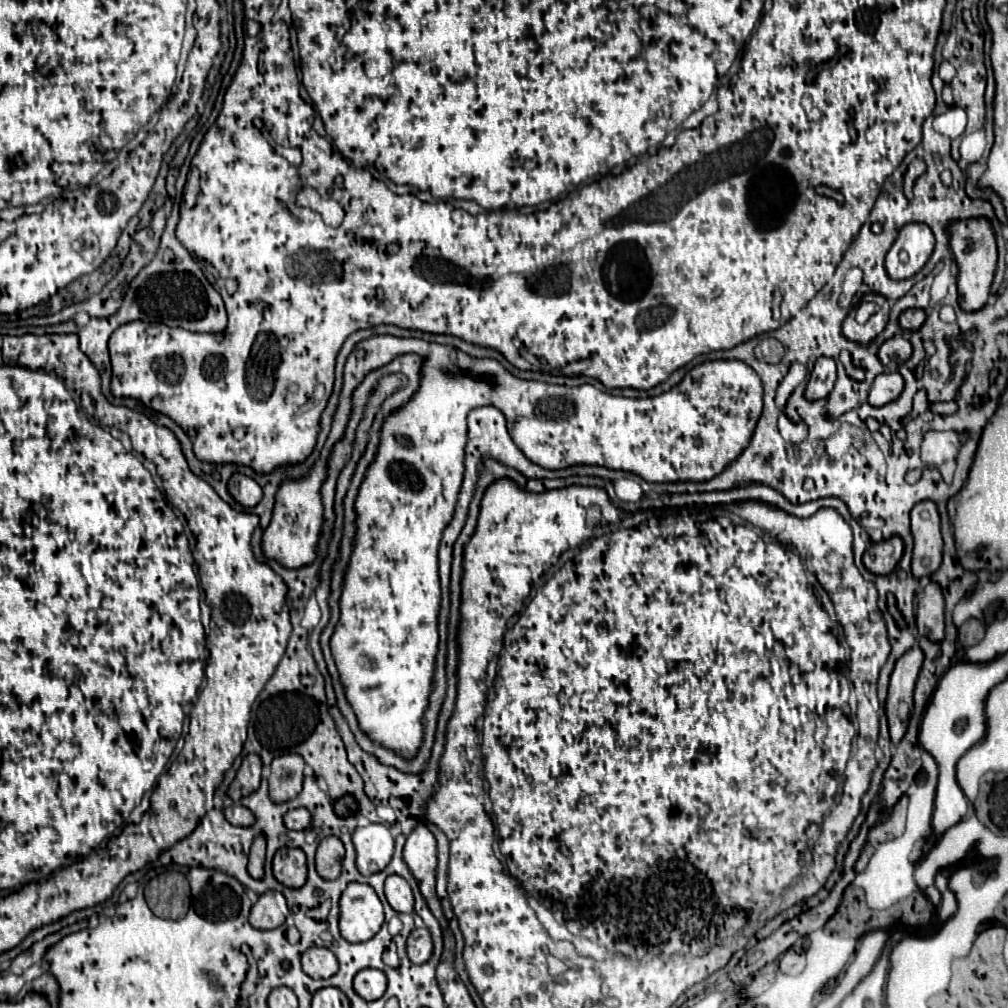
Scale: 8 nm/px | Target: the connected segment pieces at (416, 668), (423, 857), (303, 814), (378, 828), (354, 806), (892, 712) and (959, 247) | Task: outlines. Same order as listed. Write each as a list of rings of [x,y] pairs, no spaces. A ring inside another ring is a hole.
[[[372,336],[360,342],[344,368],[344,386],[340,404],[334,414],[332,432],[324,444],[320,458],[316,460],[310,476],[296,482],[282,482],[278,490],[278,502],[274,506],[269,526],[264,531],[261,549],[266,558],[276,560],[286,568],[302,568],[316,560],[318,540],[322,536],[324,506],[322,506],[322,482],[328,476],[328,458],[336,442],[344,438],[346,424],[350,420],[350,394],[354,386],[366,378],[370,370],[378,370],[386,362],[392,362],[398,354],[416,352],[424,356],[424,366],[430,366],[432,380],[420,382],[420,390],[398,412],[386,418],[382,426],[382,442],[374,464],[368,468],[368,476],[360,486],[356,498],[356,544],[350,558],[350,566],[344,578],[344,590],[340,598],[340,620],[346,614],[346,626],[336,626],[330,646],[336,656],[336,666],[346,688],[346,698],[352,704],[360,728],[378,744],[396,750],[402,756],[414,756],[422,744],[422,712],[428,704],[428,694],[434,674],[434,658],[438,650],[438,608],[440,608],[440,582],[438,582],[438,544],[442,530],[454,514],[454,506],[462,486],[464,470],[464,446],[466,446],[466,414],[472,408],[492,404],[500,408],[508,420],[508,430],[514,444],[530,458],[530,462],[560,470],[574,464],[598,464],[612,470],[634,472],[646,482],[702,482],[720,474],[750,442],[754,426],[763,409],[763,386],[758,374],[740,360],[712,360],[694,366],[680,384],[654,398],[624,398],[600,392],[592,384],[576,388],[554,386],[538,380],[520,380],[510,374],[494,358],[474,358],[454,346],[426,342],[420,338],[396,338],[396,336]],[[458,370],[468,370],[467,383],[458,382]],[[478,374],[492,374],[496,384],[476,380]],[[354,628],[362,628],[362,634],[354,634]],[[386,636],[386,646],[378,646]]]
[[[418,824],[406,838],[404,862],[418,880],[420,892],[432,914],[438,918],[438,922],[444,922],[446,918],[436,896],[436,838],[424,824]]]
[[[296,808],[296,810],[290,810],[286,816],[284,816],[284,824],[286,828],[290,830],[308,830],[310,828],[310,812],[306,808]]]
[[[384,824],[358,826],[352,842],[356,846],[356,866],[364,876],[382,872],[394,854],[394,838]]]
[[[346,794],[346,796],[342,796],[340,800],[336,800],[334,810],[336,810],[338,816],[354,816],[354,814],[358,812],[358,802],[354,800],[354,796]]]
[[[910,648],[902,658],[898,658],[894,672],[890,676],[890,690],[888,690],[888,700],[886,700],[886,716],[888,716],[888,726],[890,726],[890,738],[892,744],[896,746],[904,734],[906,734],[906,718],[900,718],[900,704],[912,706],[912,694],[914,694],[914,684],[918,678],[918,672],[922,668],[924,654],[920,648]]]
[[[968,218],[968,220],[956,220],[948,224],[948,244],[950,244],[950,252],[954,254],[954,260],[958,264],[958,294],[960,294],[960,308],[966,312],[974,312],[980,310],[990,294],[990,284],[994,278],[994,270],[996,270],[996,258],[998,258],[998,250],[996,250],[996,236],[992,230],[992,224],[988,218]],[[964,238],[972,238],[972,242],[976,244],[976,250],[972,254],[964,254]]]

